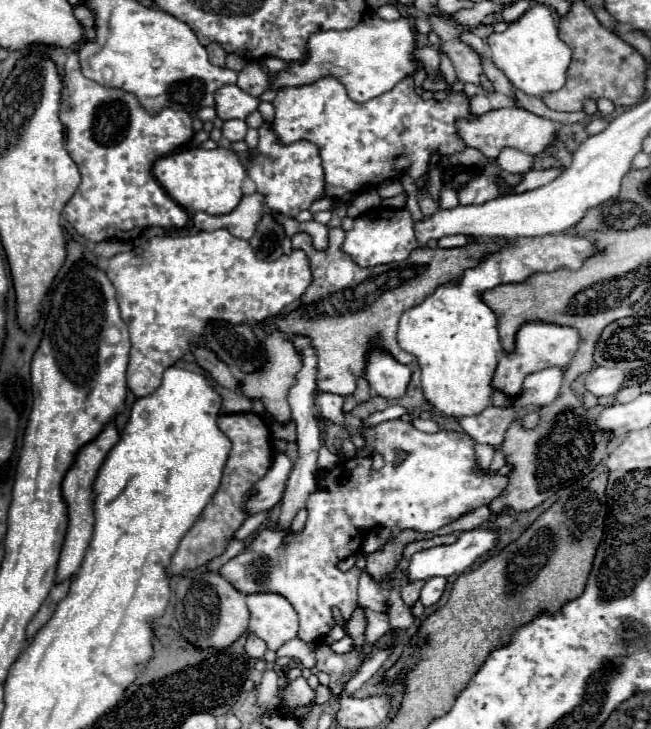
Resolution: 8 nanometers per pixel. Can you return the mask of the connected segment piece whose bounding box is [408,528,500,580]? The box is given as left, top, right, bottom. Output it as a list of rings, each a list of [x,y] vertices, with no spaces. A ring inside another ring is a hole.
[[[474,528],[468,532],[462,532],[458,542],[450,544],[450,546],[436,546],[424,552],[418,552],[412,556],[408,572],[410,572],[410,580],[428,580],[432,576],[452,576],[452,574],[462,574],[462,570],[470,568],[472,564],[476,564],[484,554],[488,554],[500,538],[500,530],[498,528]]]

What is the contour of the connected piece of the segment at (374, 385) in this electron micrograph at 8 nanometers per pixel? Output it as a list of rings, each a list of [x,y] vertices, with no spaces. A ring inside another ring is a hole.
[[[372,350],[368,354],[366,380],[370,382],[370,388],[378,396],[384,396],[388,400],[402,398],[406,394],[406,390],[408,390],[410,368],[396,362],[384,350]]]

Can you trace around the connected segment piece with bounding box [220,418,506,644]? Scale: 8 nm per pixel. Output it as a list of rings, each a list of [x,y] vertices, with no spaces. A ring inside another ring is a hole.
[[[398,418],[398,420],[380,422],[370,428],[360,428],[360,434],[364,436],[366,446],[356,450],[356,456],[348,460],[348,468],[346,468],[346,472],[352,472],[354,476],[342,476],[334,486],[334,470],[322,472],[318,480],[318,488],[308,496],[306,502],[308,520],[300,532],[266,526],[254,536],[254,540],[244,548],[242,554],[228,560],[220,568],[220,576],[226,578],[242,594],[268,592],[268,594],[284,596],[300,616],[298,638],[308,644],[322,642],[324,636],[330,632],[330,628],[334,626],[334,616],[332,616],[334,606],[342,612],[342,618],[352,616],[352,610],[358,604],[358,580],[362,570],[354,566],[348,572],[340,572],[338,562],[360,552],[362,542],[370,530],[384,526],[400,532],[402,530],[434,532],[454,522],[456,518],[472,512],[474,508],[490,504],[490,500],[496,498],[506,486],[506,476],[498,474],[492,478],[484,478],[472,472],[476,468],[474,450],[472,450],[474,440],[470,440],[470,436],[462,432],[438,430],[436,434],[426,434],[416,430],[410,422]],[[374,454],[380,454],[384,458],[384,466],[380,470],[372,468]]]

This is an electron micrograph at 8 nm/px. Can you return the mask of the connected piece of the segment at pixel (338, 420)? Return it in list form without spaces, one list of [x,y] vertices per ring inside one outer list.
[[[318,394],[316,396],[318,412],[326,420],[330,420],[330,422],[334,422],[338,426],[344,424],[344,410],[342,410],[342,406],[344,406],[344,398],[338,396],[338,394]]]

